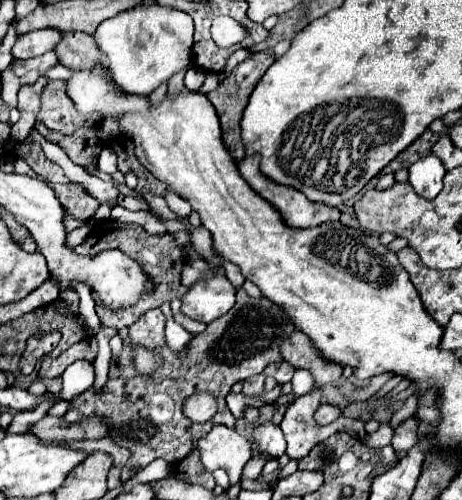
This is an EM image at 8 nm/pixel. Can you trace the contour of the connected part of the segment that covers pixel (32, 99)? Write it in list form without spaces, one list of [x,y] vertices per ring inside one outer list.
[[[41,78],[33,86],[23,86],[19,90],[19,106],[17,108],[37,114],[39,112],[39,90],[43,90],[45,84],[47,84],[47,78]]]

